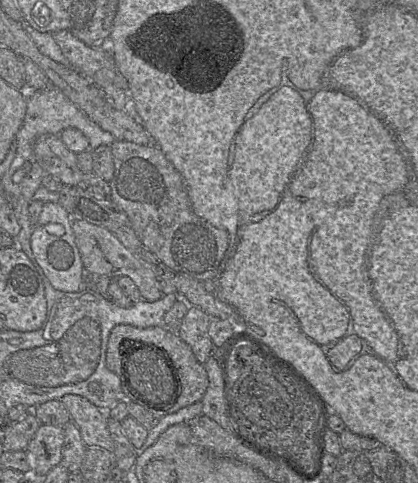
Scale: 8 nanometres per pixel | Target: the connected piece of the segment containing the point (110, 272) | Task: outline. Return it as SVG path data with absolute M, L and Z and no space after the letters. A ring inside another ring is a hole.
M73 219L71 227L84 270L88 275L110 277L129 277L137 286L142 299L148 302L159 300L164 294L151 268L139 260L136 255L126 248L108 229L89 223L82 219Z

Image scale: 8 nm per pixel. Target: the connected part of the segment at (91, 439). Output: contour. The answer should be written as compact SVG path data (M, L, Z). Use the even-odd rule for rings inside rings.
M67 394L60 398L80 430L87 447L100 446L113 453L115 443L107 424L107 412L100 410L88 399L75 394Z

